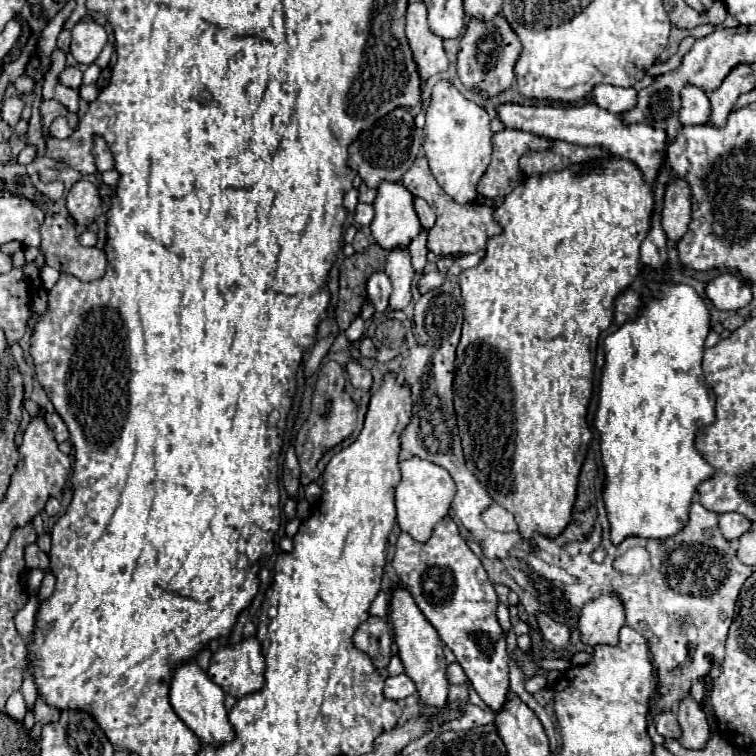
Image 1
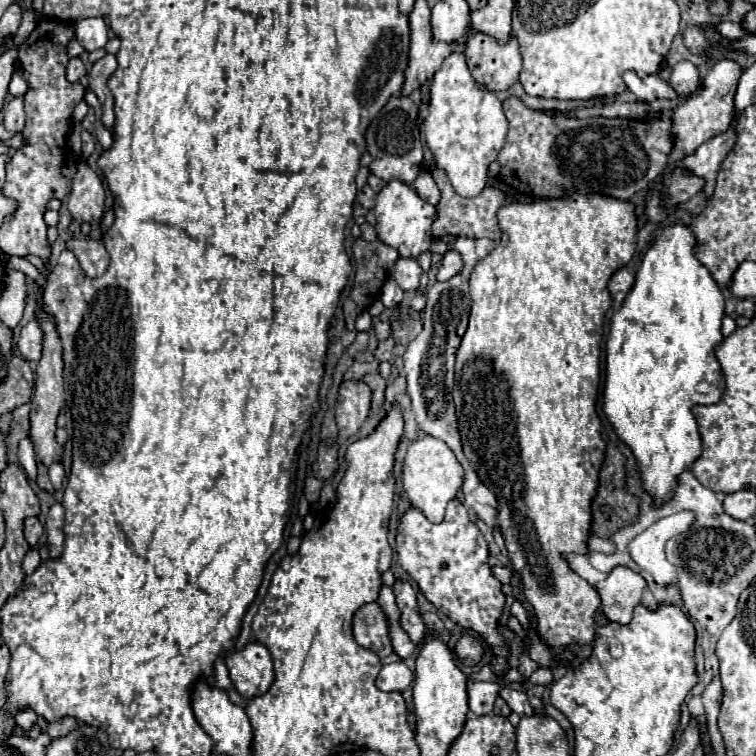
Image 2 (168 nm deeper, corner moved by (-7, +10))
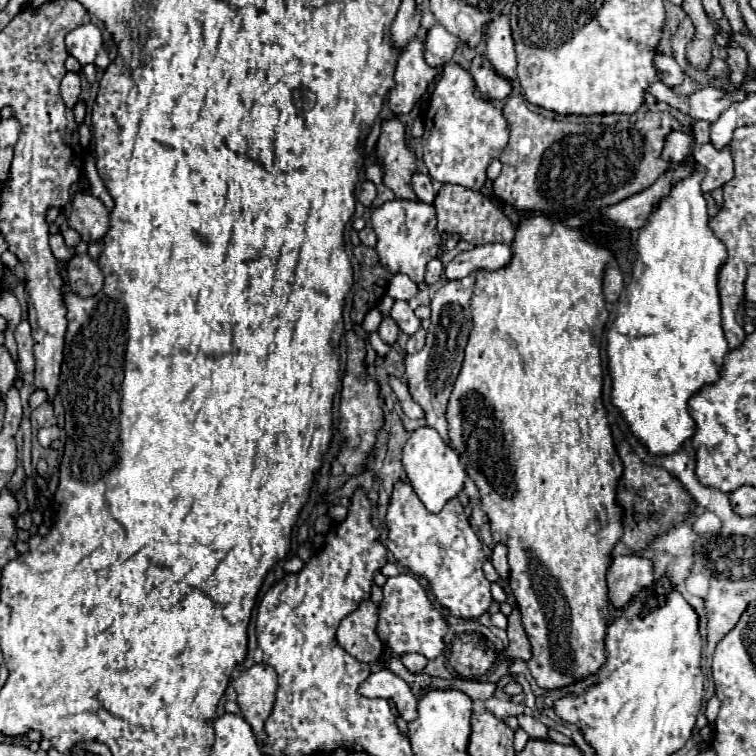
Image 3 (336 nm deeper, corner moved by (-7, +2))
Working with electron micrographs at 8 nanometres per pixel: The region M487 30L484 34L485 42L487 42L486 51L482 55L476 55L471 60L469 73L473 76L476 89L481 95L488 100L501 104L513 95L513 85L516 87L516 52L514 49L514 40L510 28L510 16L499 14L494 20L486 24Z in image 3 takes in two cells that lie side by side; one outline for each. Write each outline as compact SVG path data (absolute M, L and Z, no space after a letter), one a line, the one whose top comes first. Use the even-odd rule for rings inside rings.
M499 14L486 24L485 55L499 75L516 81L516 52L510 28L510 16Z
M485 54L476 55L470 62L468 71L473 76L476 89L485 99L501 104L513 95L511 89L513 85L516 87L516 81L499 75Z

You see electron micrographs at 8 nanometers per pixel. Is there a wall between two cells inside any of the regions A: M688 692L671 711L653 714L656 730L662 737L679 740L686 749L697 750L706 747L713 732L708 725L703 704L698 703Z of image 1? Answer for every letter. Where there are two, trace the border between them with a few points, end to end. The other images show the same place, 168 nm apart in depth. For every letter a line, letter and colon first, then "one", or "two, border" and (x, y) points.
A: two, border (676, 709), (676, 718), (681, 731), (679, 739)

